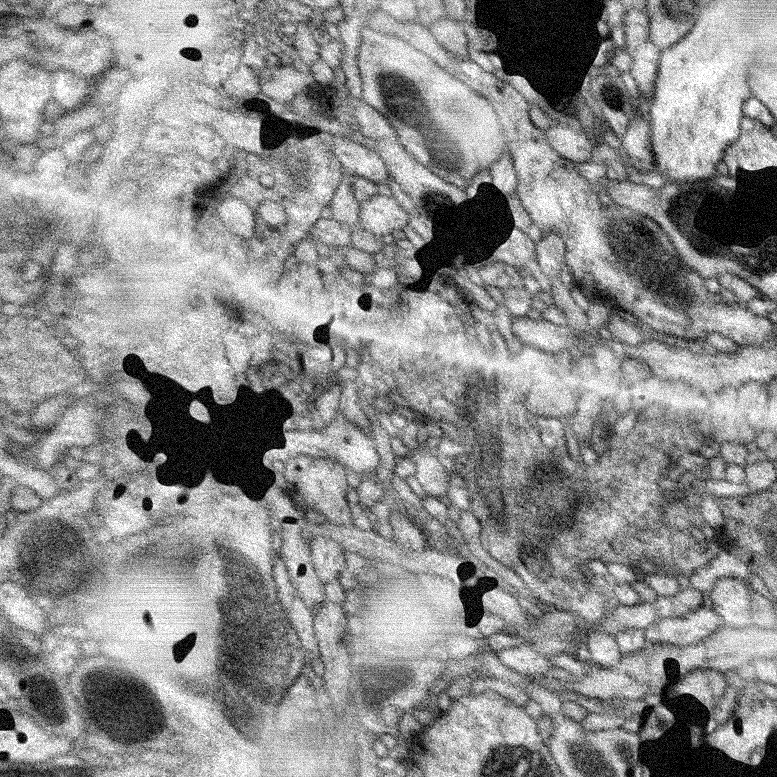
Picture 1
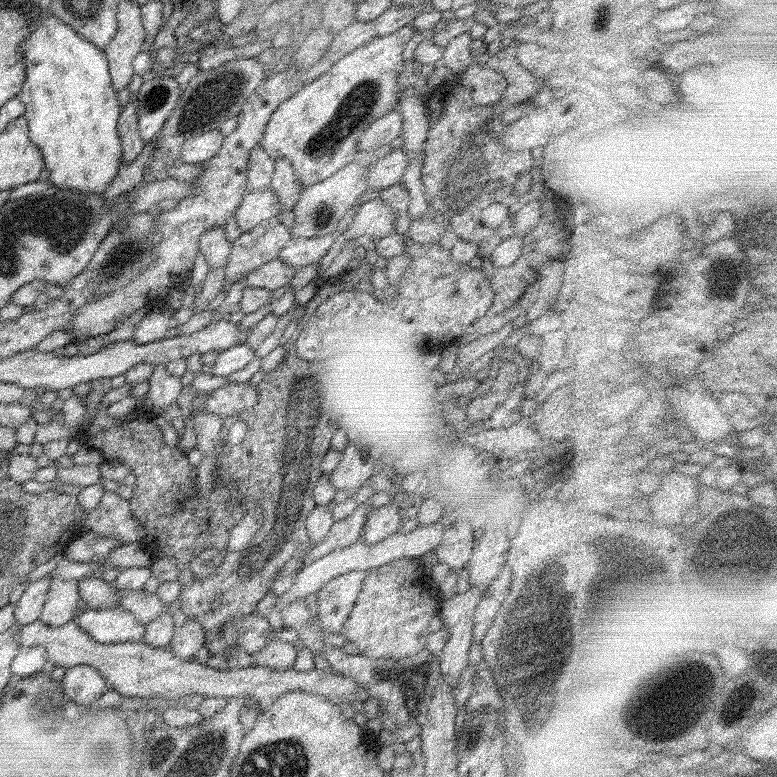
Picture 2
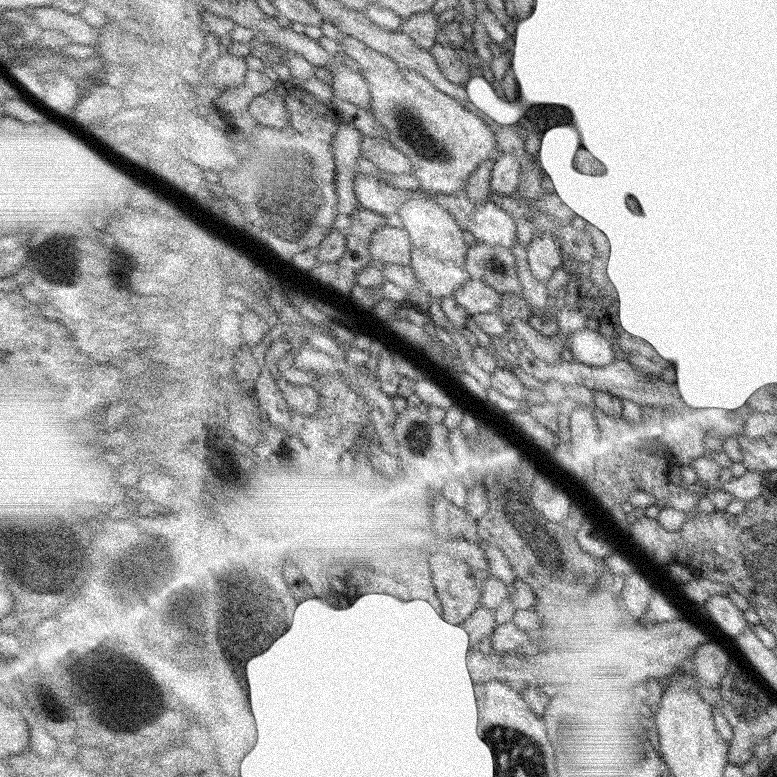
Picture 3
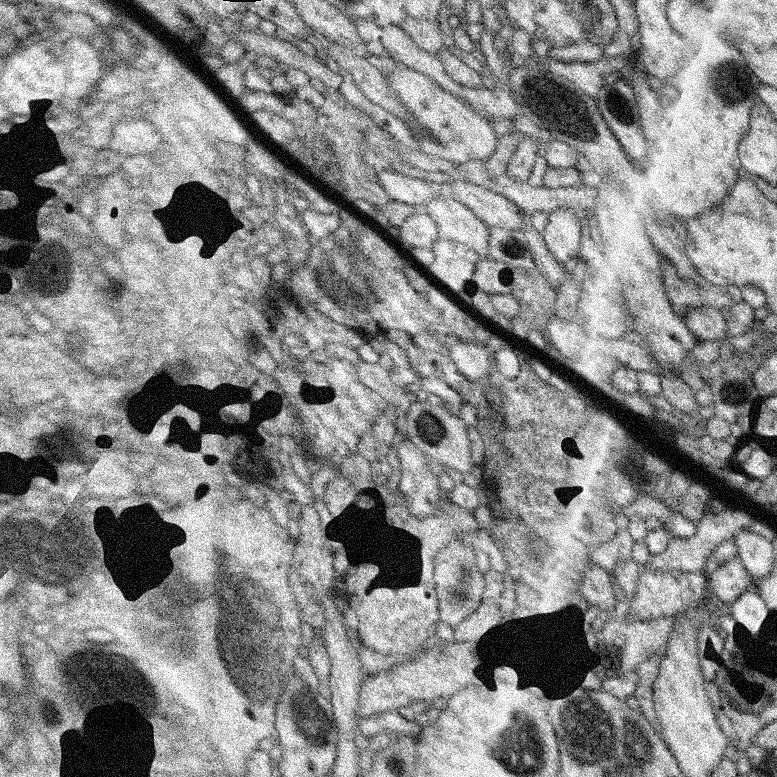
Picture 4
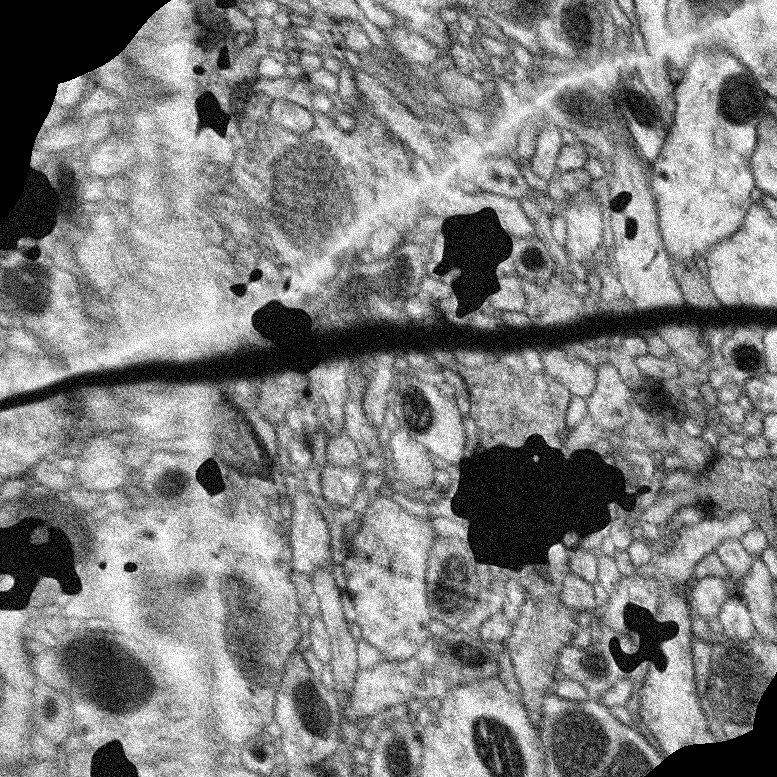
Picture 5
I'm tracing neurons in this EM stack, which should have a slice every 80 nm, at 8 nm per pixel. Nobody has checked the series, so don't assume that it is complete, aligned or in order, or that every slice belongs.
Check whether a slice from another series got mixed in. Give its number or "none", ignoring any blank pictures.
none

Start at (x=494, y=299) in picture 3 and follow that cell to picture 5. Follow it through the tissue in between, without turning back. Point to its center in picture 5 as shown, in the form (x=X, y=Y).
(x=508, y=293)

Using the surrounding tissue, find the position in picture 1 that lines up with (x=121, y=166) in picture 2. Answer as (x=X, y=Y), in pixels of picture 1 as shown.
(x=645, y=163)

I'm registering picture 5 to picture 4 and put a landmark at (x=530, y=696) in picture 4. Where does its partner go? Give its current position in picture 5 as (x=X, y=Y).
(x=522, y=711)

